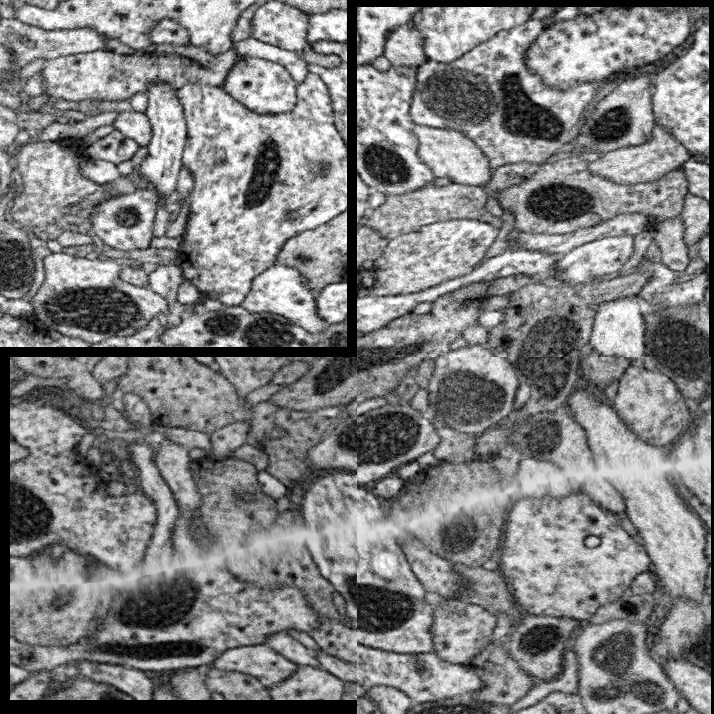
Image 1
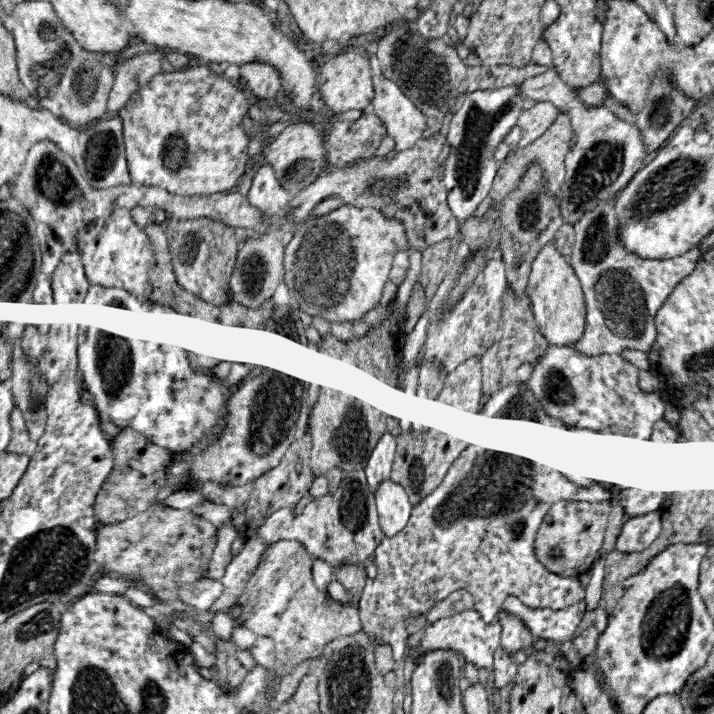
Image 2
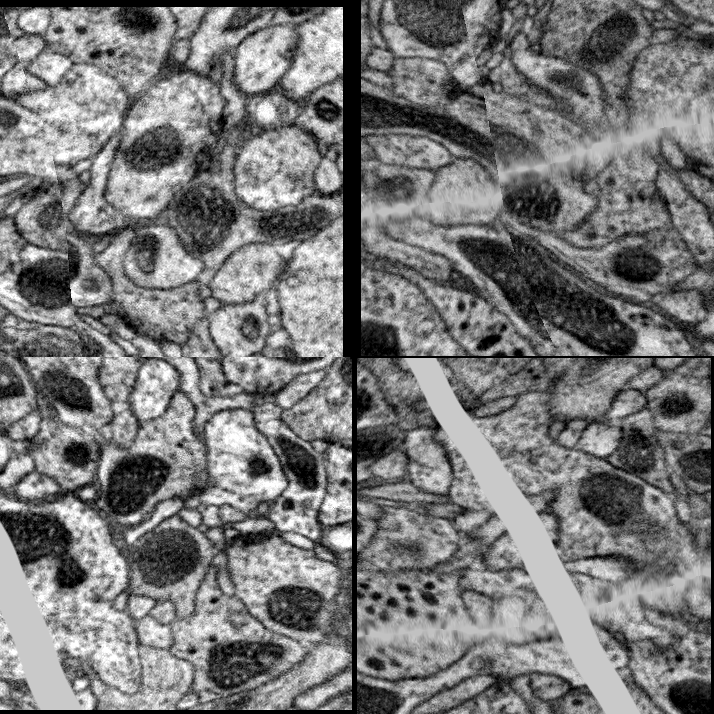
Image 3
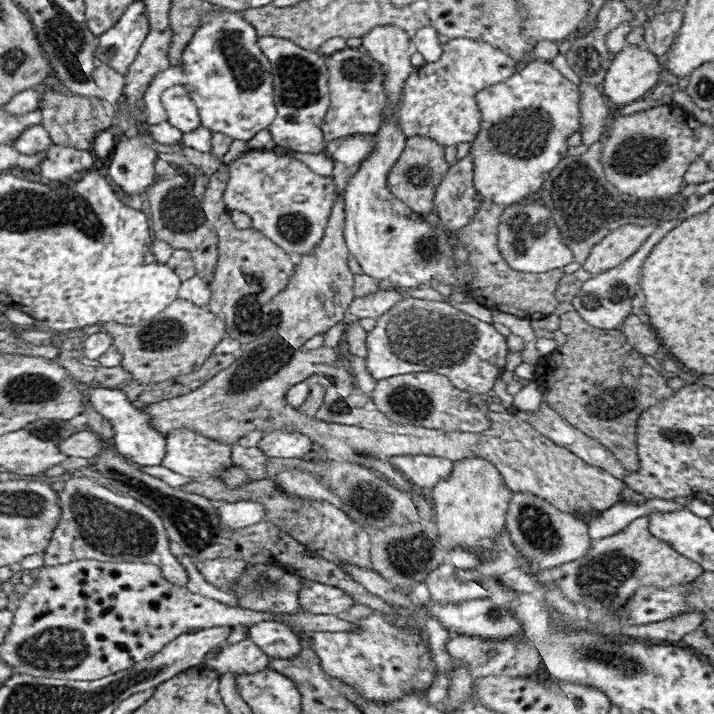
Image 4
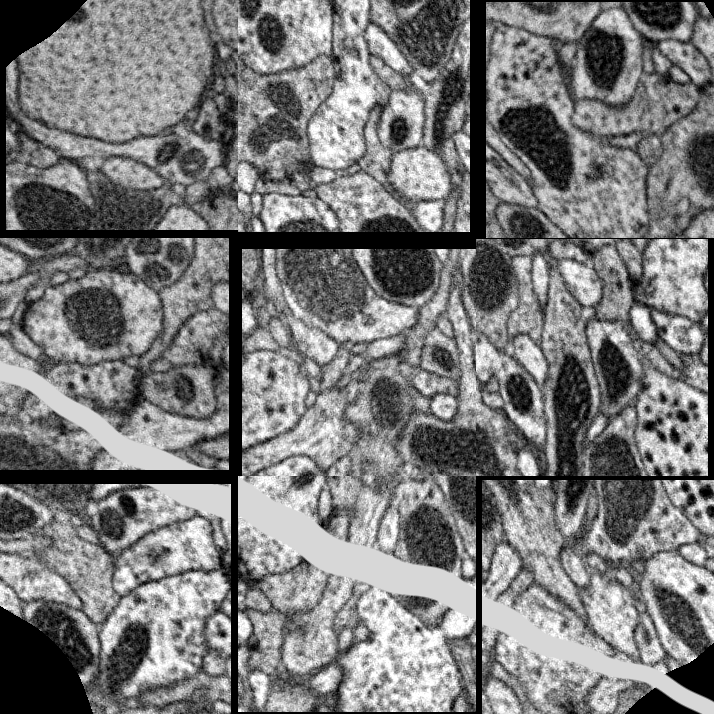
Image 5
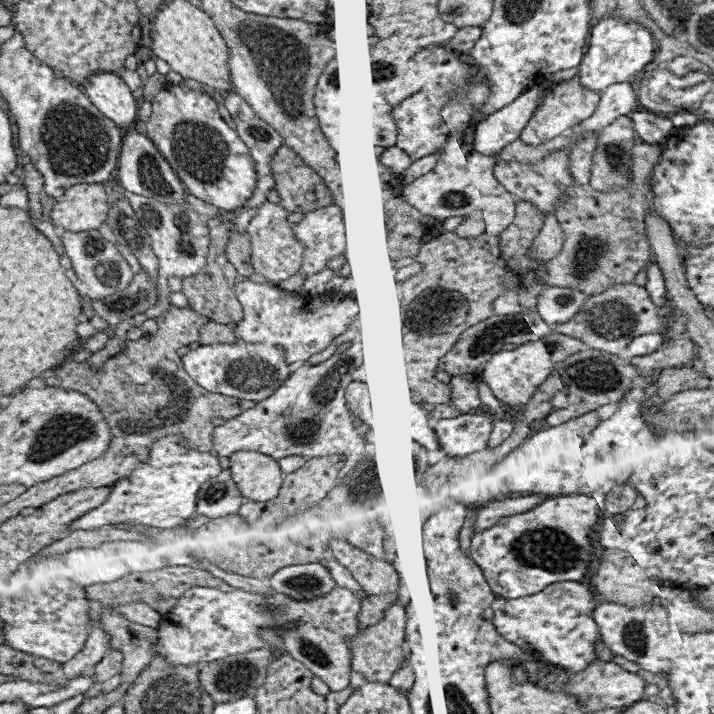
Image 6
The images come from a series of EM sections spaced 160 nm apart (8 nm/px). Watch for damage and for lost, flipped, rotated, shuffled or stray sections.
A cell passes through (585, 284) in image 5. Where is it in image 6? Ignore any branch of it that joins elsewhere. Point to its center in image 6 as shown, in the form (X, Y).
(455, 645)

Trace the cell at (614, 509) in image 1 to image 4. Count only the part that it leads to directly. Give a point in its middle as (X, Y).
(647, 153)

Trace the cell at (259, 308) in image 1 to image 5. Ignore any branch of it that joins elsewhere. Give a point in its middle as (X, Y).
(523, 401)

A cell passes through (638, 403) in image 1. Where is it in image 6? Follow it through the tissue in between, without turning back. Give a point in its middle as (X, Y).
(84, 207)

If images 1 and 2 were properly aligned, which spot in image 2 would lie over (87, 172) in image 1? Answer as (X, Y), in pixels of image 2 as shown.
(474, 702)

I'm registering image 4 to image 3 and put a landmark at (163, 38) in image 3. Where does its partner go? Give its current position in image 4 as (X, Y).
(540, 24)

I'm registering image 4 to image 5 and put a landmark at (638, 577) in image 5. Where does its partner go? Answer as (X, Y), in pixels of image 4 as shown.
(26, 496)

